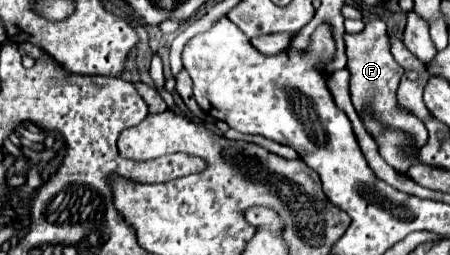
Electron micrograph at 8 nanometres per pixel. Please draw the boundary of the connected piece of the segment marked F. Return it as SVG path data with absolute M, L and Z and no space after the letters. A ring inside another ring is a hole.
M377 18L367 22L361 34L345 34L345 46L347 46L347 70L351 72L349 88L351 88L351 100L355 110L369 106L381 118L383 124L409 132L417 140L417 146L421 148L427 140L427 128L417 116L413 116L407 108L401 108L397 104L397 86L405 70L393 60L385 22Z

